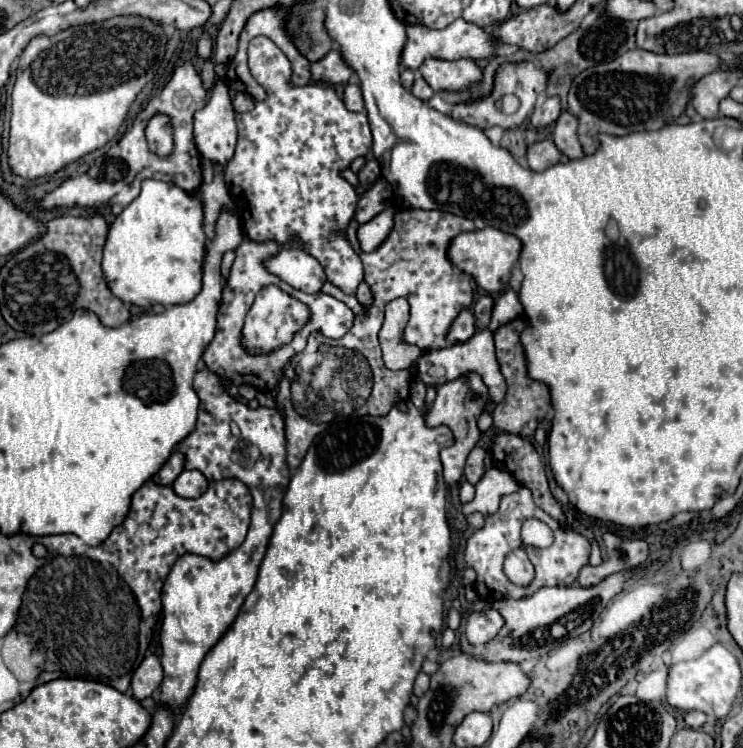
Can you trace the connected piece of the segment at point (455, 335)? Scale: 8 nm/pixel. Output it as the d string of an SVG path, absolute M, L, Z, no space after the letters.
M470 309L460 311L460 315L454 319L450 331L448 331L448 343L450 345L460 345L466 343L472 335L476 333L476 319Z

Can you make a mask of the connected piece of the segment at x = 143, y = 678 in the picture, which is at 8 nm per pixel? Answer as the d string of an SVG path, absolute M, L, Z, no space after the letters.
M148 655L132 675L132 695L142 701L156 693L162 683L162 665L156 655Z

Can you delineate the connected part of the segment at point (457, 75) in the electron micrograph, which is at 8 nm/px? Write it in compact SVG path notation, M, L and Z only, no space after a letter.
M426 59L418 71L434 91L464 91L482 79L482 69L472 59Z

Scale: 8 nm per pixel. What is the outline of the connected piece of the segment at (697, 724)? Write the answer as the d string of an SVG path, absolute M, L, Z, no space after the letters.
M688 711L684 715L684 723L692 729L700 729L704 723L706 723L706 715L702 711Z

